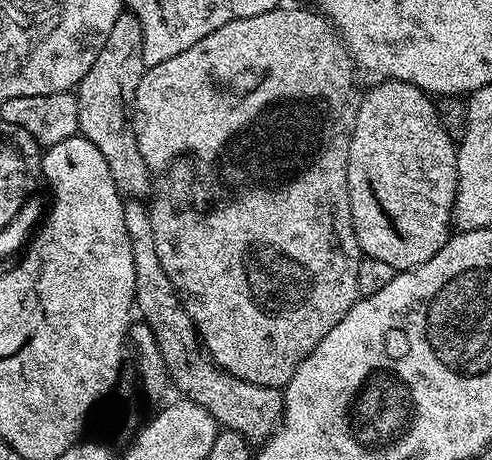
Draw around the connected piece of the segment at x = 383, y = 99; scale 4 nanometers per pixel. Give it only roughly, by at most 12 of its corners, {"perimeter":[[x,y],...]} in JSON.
{"perimeter":[[383,79],[357,101],[348,198],[363,257],[427,264],[452,235],[456,141]]}

